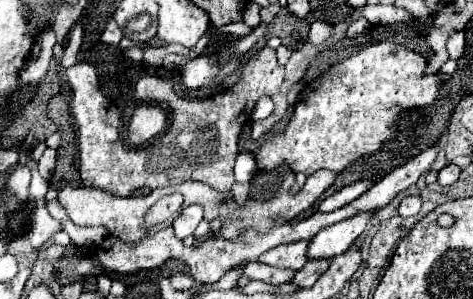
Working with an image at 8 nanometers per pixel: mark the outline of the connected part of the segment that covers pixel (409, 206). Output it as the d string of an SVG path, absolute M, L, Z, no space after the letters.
M408 195L408 197L404 197L402 203L400 203L400 215L402 215L402 217L418 215L420 205L422 205L422 201L420 201L418 195Z

